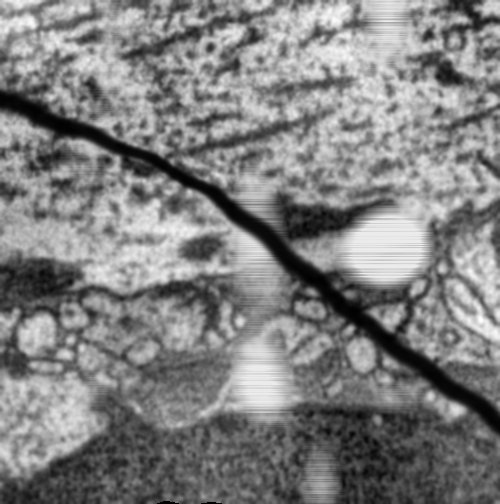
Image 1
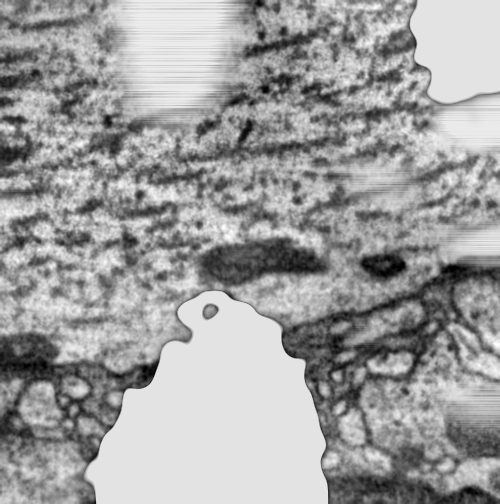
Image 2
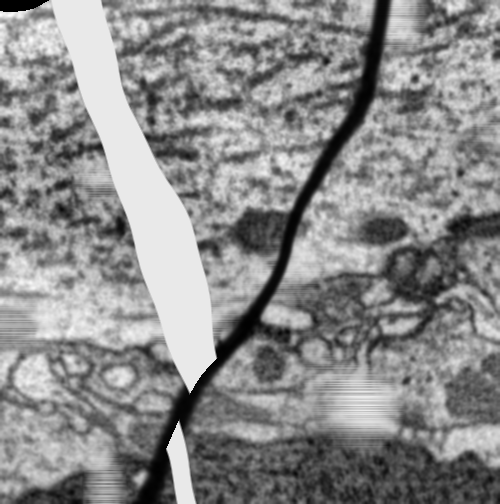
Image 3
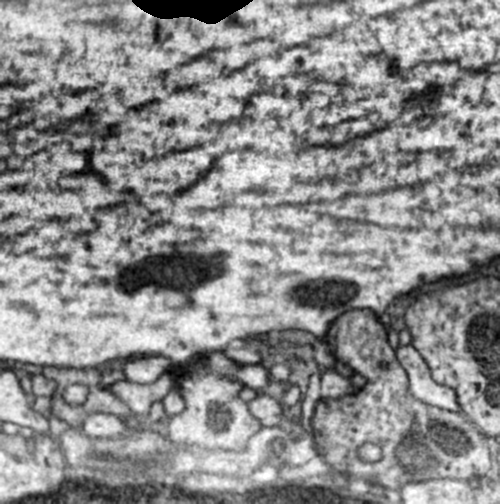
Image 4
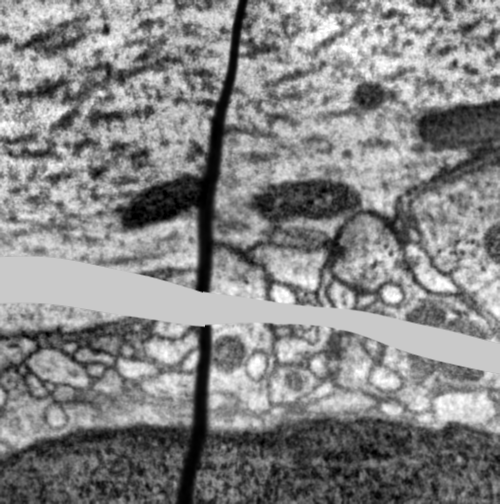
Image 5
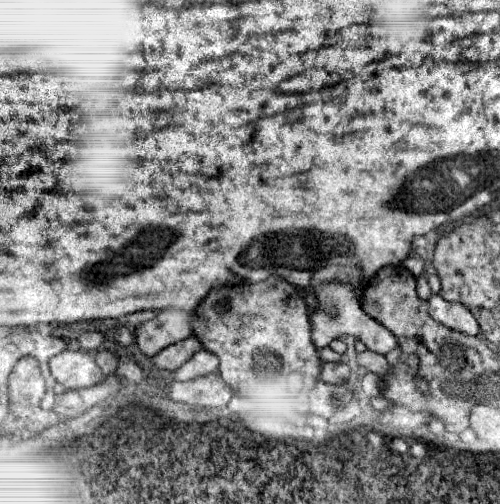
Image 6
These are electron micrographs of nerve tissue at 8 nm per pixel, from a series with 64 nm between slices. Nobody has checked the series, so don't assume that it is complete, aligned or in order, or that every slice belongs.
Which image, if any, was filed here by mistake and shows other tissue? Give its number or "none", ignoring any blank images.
none

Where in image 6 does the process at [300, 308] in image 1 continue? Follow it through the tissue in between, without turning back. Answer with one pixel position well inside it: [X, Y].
[331, 374]

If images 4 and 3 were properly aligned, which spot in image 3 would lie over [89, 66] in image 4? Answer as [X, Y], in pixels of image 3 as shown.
[139, 32]

